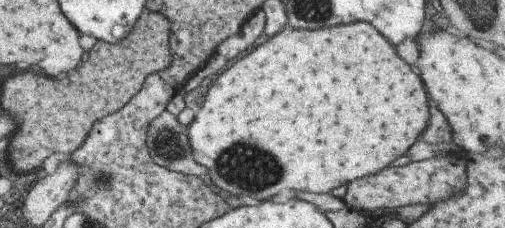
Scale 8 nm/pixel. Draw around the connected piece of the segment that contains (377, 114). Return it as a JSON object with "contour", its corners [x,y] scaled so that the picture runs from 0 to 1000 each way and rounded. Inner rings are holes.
{"contour":[[[701,96],[638,123],[638,132],[586,132],[570,101],[560,132],[537,158],[523,193],[507,202],[499,228],[467,263],[459,294],[446,307],[424,368],[396,399],[398,456],[388,469],[384,526],[374,544],[372,623],[380,649],[380,693],[412,746],[408,785],[424,816],[451,842],[451,855],[467,860],[479,833],[507,833],[511,816],[511,877],[547,860],[558,833],[610,833],[610,842],[655,846],[661,825],[689,807],[705,781],[745,763],[816,640],[816,623],[828,614],[828,596],[840,579],[851,496],[844,456],[844,395],[828,325],[780,228],[776,193],[741,132],[741,114],[725,96]]]}

